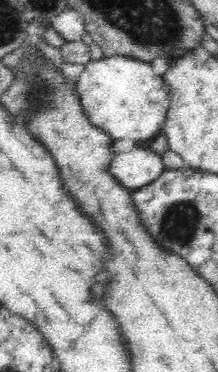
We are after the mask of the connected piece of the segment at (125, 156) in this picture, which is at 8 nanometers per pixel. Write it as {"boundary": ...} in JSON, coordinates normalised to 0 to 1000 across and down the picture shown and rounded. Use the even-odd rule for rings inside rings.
{"boundary":[[[619,392],[601,406],[523,414],[518,473],[587,508],[656,505],[720,484],[761,454],[739,425],[683,395]]]}

